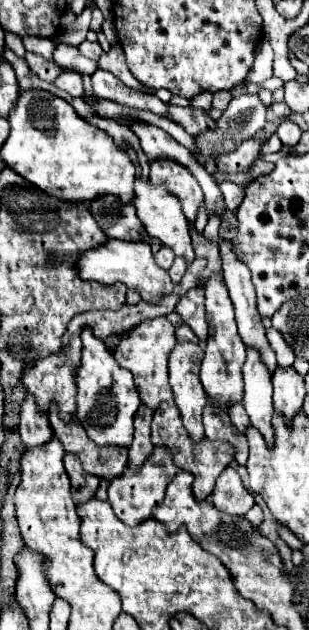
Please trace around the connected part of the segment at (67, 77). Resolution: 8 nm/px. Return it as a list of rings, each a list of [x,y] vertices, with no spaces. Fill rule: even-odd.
[[[63,71],[57,79],[55,85],[63,91],[67,91],[71,97],[83,97],[83,77],[77,71]]]

